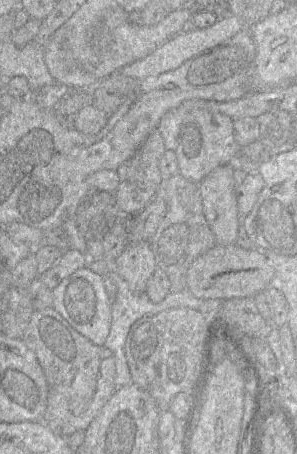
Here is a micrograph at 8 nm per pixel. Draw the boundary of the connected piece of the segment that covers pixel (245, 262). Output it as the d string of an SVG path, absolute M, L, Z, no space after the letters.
M237 244L219 245L196 258L187 271L187 289L199 299L253 298L257 293L266 290L274 276L274 269L265 256L254 250L242 249Z

